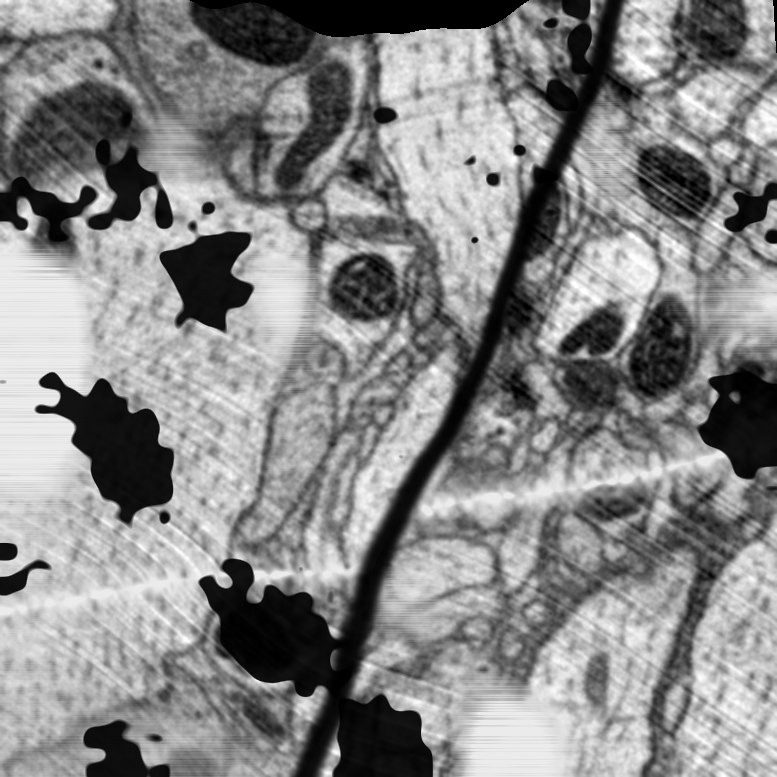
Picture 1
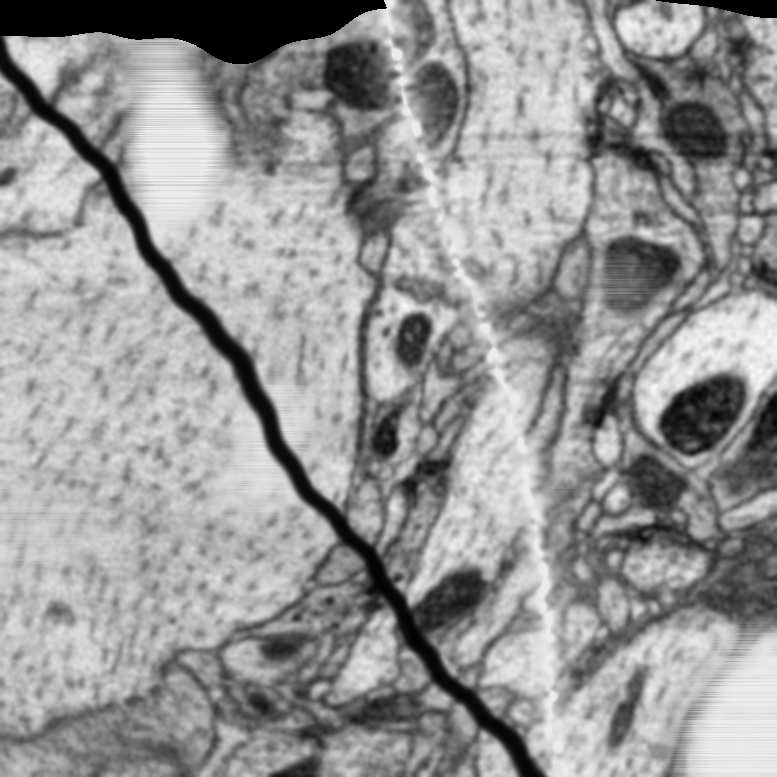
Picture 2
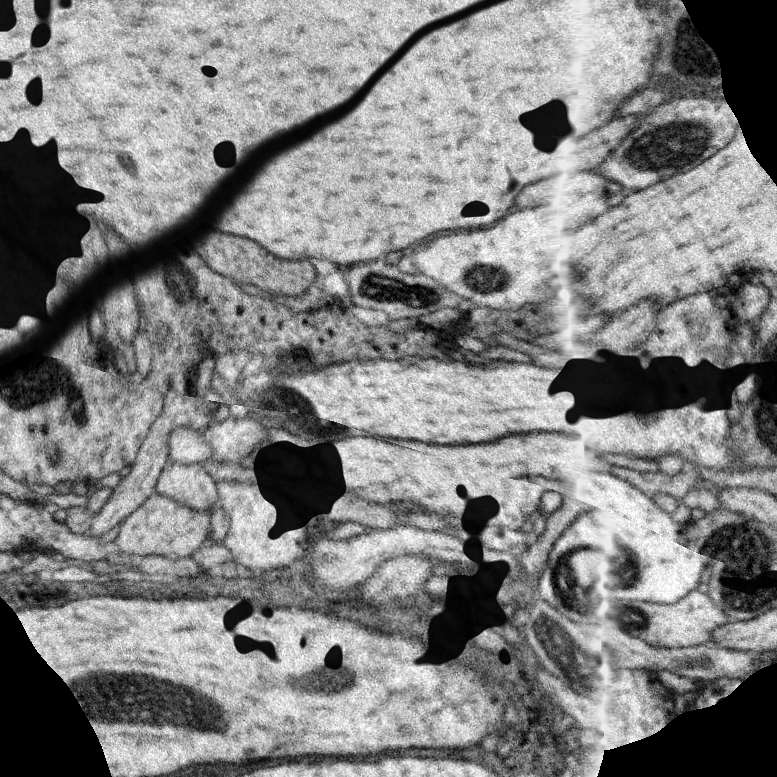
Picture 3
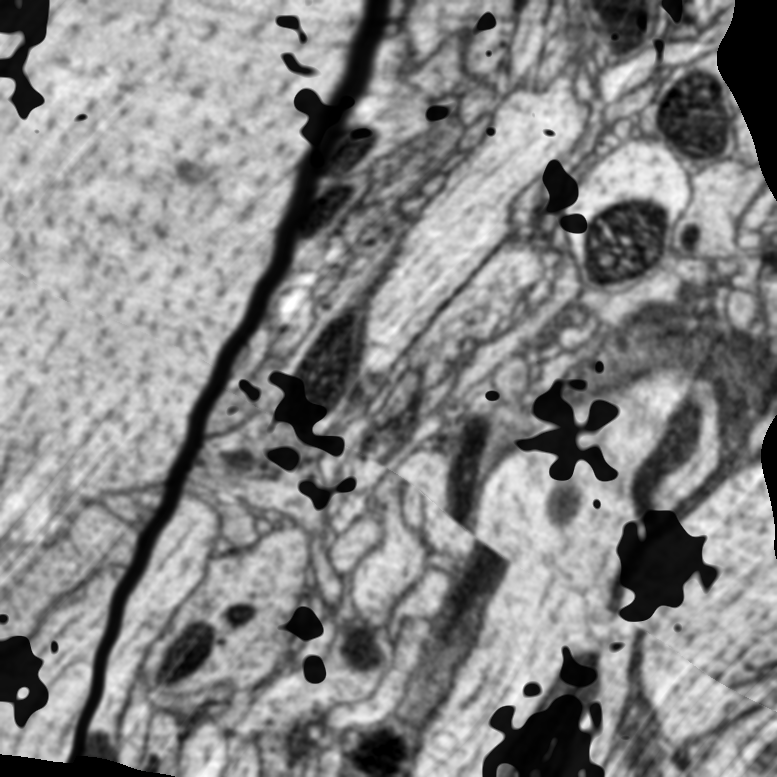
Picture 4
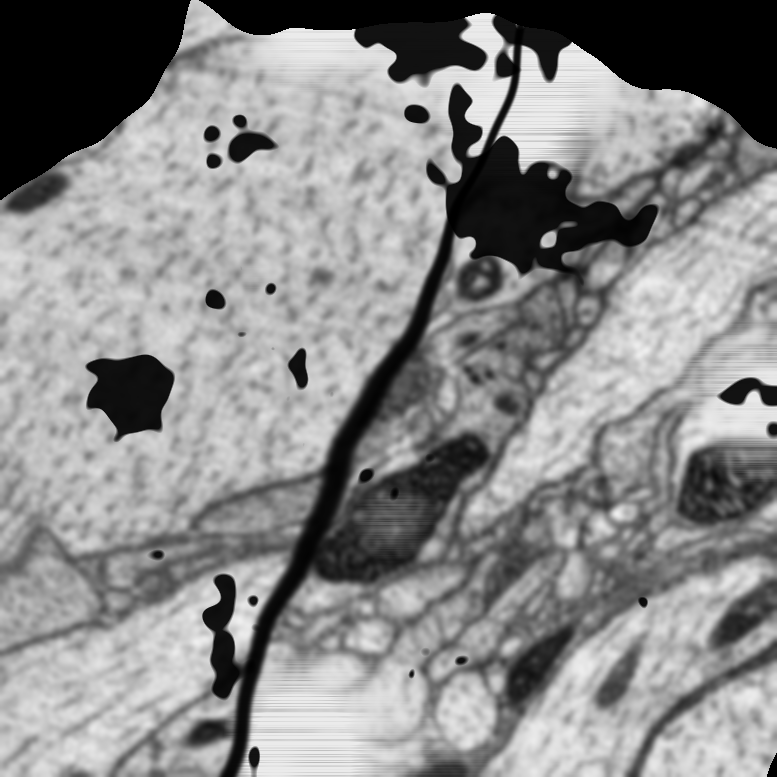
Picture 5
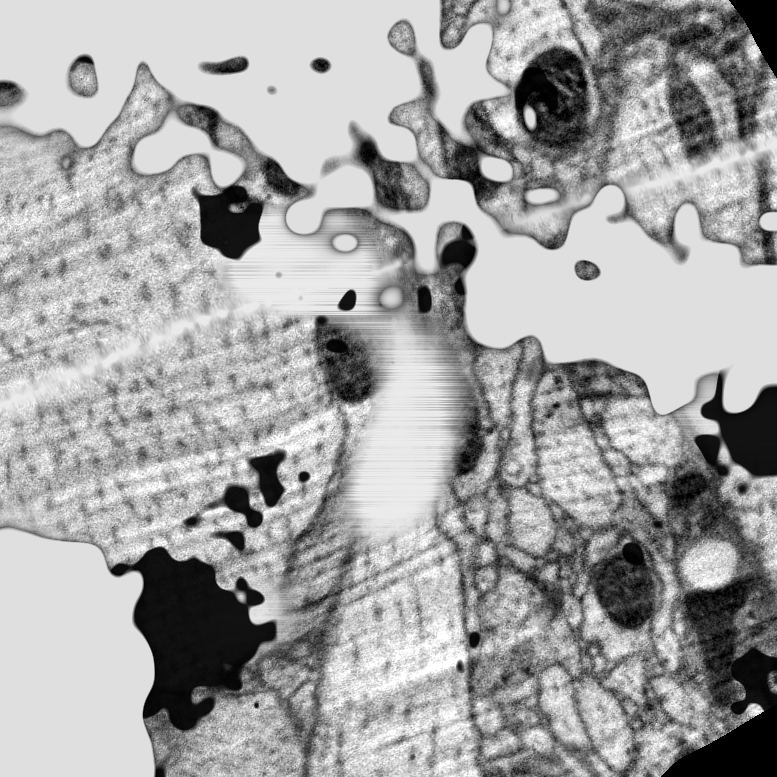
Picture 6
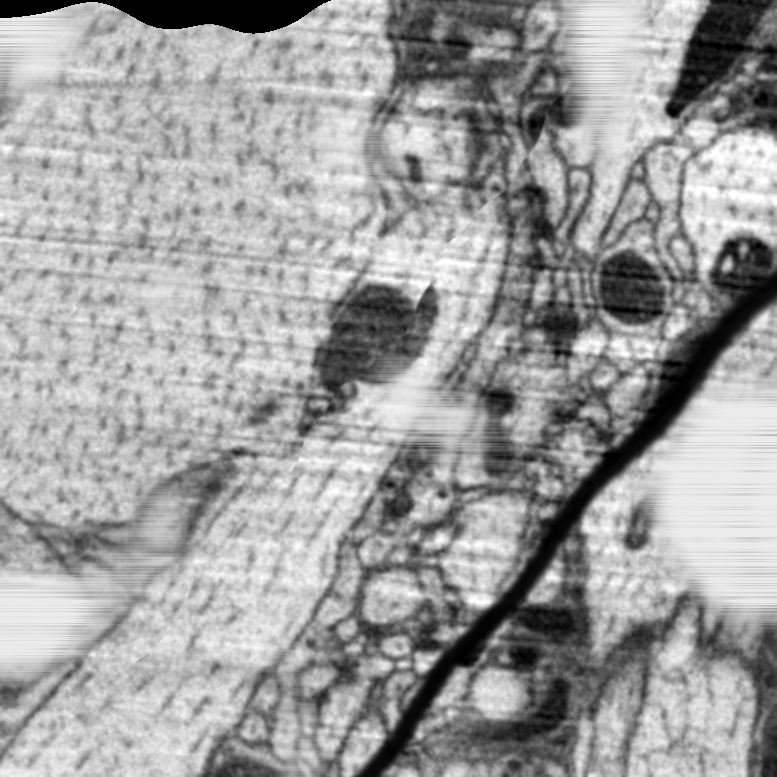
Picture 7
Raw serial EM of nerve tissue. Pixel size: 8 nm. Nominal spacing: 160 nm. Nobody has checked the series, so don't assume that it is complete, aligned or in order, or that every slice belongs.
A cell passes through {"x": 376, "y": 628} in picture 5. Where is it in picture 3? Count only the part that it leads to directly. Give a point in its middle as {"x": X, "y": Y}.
{"x": 185, "y": 447}

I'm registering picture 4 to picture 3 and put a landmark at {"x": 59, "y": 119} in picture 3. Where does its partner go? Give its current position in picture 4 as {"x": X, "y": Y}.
{"x": 31, "y": 477}

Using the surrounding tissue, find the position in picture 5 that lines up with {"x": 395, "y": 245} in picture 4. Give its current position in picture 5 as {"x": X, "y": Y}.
{"x": 492, "y": 410}

